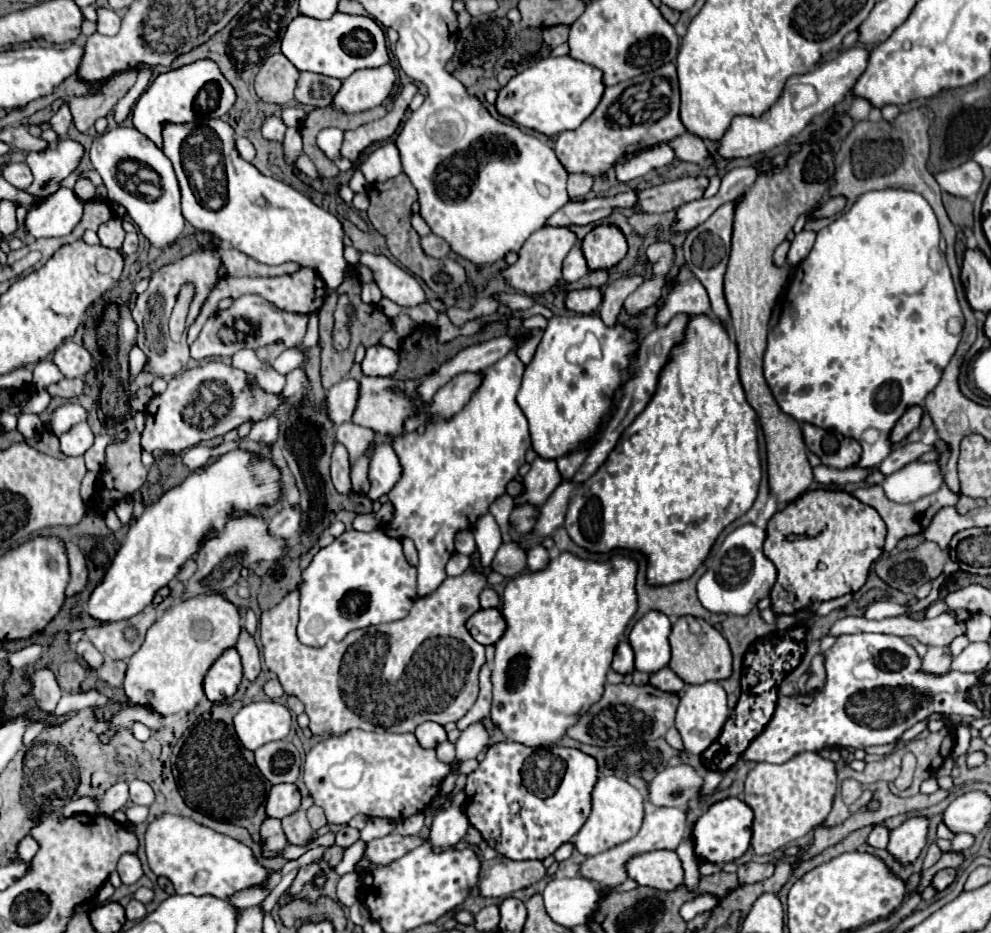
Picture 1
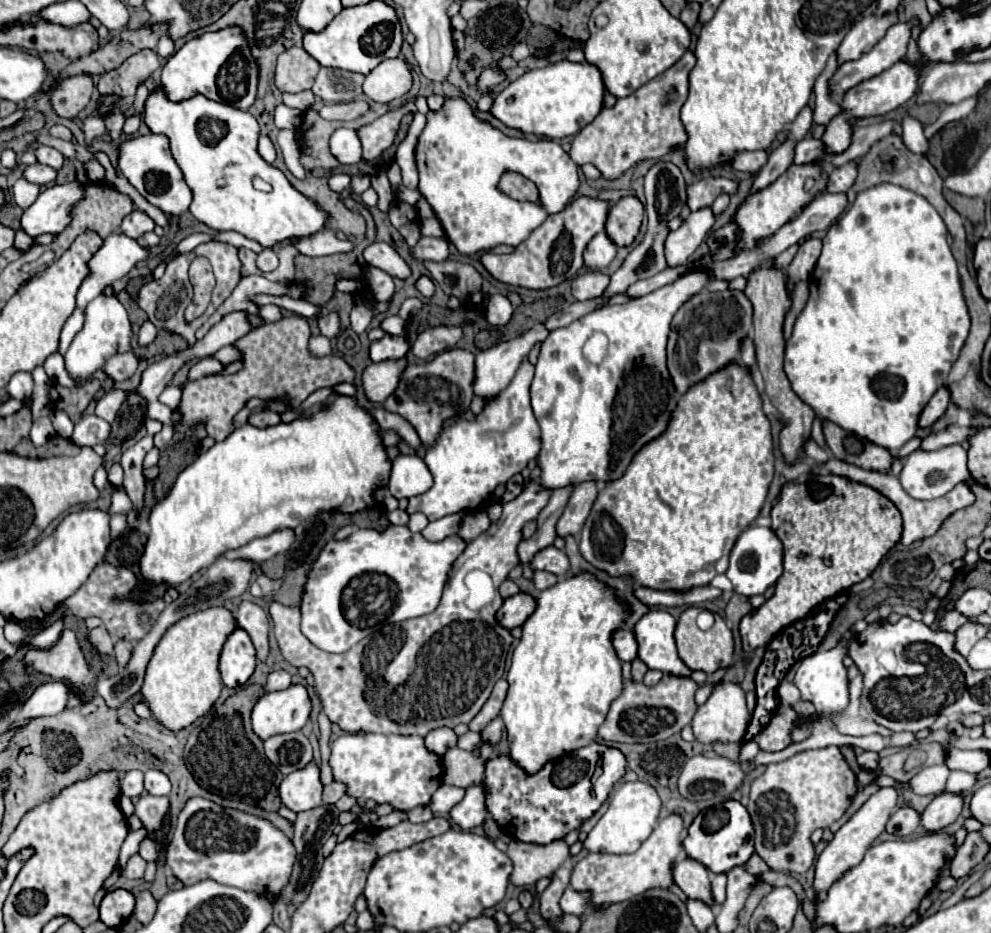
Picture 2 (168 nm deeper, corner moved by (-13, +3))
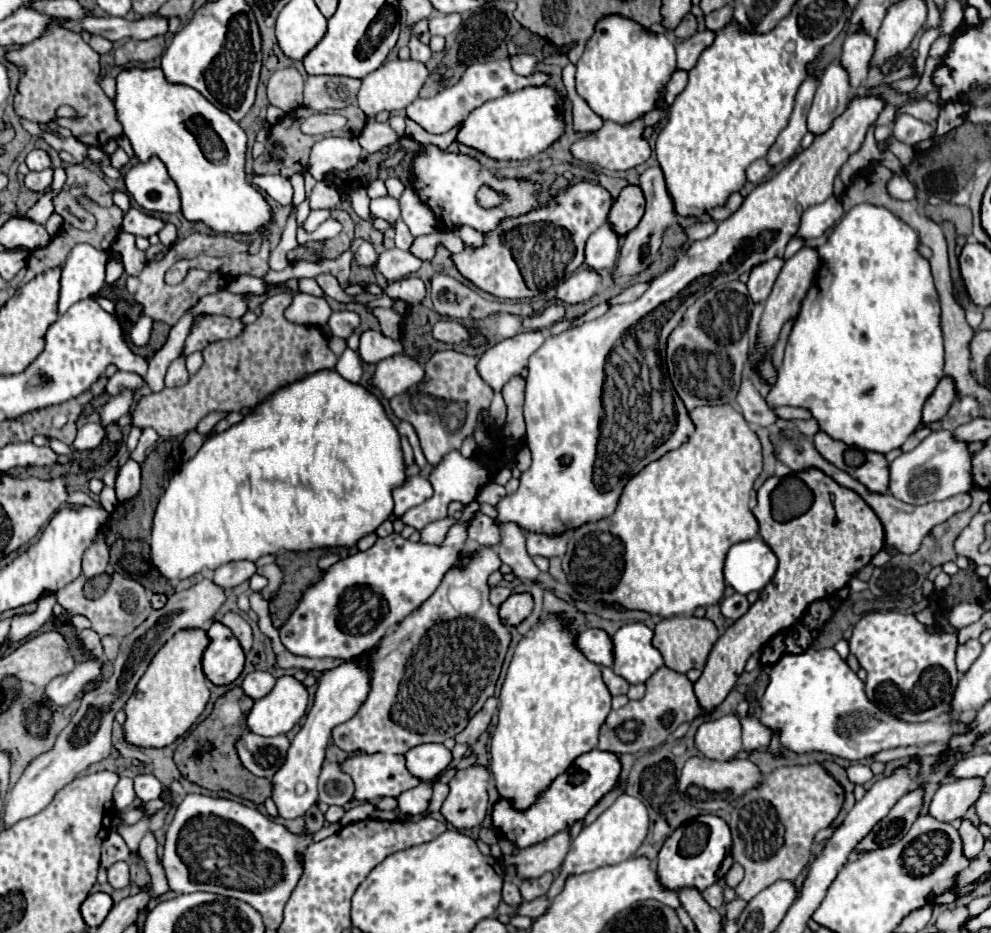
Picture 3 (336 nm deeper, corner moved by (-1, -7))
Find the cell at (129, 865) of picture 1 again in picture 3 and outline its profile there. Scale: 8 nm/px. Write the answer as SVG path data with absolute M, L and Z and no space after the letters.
M115 862L107 870L107 878L109 878L109 884L113 888L125 888L125 886L129 886L129 864L127 862Z

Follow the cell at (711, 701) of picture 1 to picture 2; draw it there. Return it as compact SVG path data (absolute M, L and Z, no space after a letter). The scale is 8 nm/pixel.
M721 682L713 688L713 694L709 696L709 700L703 706L699 706L691 726L699 742L713 744L713 742L741 742L745 738L745 730L749 722L751 722L751 712L747 710L743 688L737 684Z

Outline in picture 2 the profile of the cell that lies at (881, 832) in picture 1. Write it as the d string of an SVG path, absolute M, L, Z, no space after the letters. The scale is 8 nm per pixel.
M901 806L895 810L887 822L887 832L895 834L899 838L907 838L919 830L921 816L913 806Z

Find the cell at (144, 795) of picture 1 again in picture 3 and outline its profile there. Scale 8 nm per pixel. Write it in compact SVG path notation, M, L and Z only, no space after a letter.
M143 774L143 776L135 778L135 794L137 794L139 800L143 800L143 802L145 800L155 800L155 798L161 796L161 792L163 792L161 782L155 776Z

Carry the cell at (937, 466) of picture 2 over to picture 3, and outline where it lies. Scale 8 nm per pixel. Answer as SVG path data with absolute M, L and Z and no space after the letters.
M931 432L915 450L905 452L891 462L889 492L907 504L929 504L969 492L973 488L973 480L969 480L969 456L971 454L967 452L967 446L955 442L951 432Z

